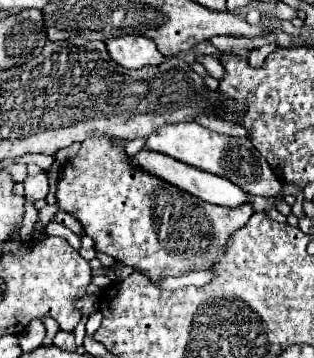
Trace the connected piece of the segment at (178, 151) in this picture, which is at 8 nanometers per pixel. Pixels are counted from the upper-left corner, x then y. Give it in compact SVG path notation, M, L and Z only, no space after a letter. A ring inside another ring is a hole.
M188 121L188 123L162 125L156 133L148 137L144 147L150 151L158 151L168 157L174 157L178 161L184 161L186 165L194 165L196 169L226 177L248 195L262 195L262 197L282 195L282 183L274 177L274 171L270 169L268 161L250 145L250 139L246 137L236 139L236 137L218 135L194 121ZM234 151L236 151L236 157L234 157Z

